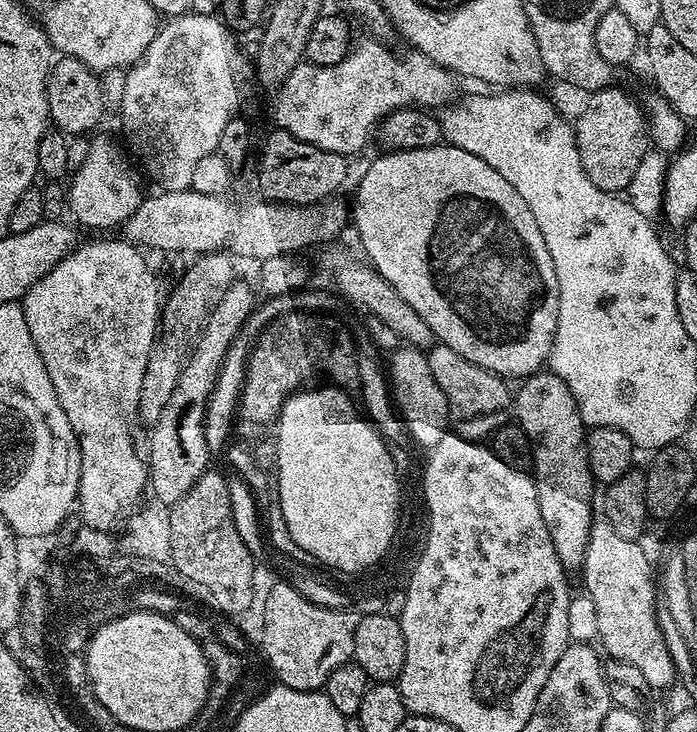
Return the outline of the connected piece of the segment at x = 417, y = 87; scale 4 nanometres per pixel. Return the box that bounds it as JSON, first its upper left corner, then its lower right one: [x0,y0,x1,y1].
[272,39,458,158]

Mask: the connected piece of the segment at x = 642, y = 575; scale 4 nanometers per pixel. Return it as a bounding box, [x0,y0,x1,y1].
[582,518,677,689]

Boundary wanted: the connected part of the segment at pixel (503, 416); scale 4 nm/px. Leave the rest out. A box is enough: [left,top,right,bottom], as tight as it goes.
[426,342,514,442]

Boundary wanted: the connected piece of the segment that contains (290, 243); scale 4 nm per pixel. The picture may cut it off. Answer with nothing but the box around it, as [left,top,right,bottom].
[122,190,346,262]

